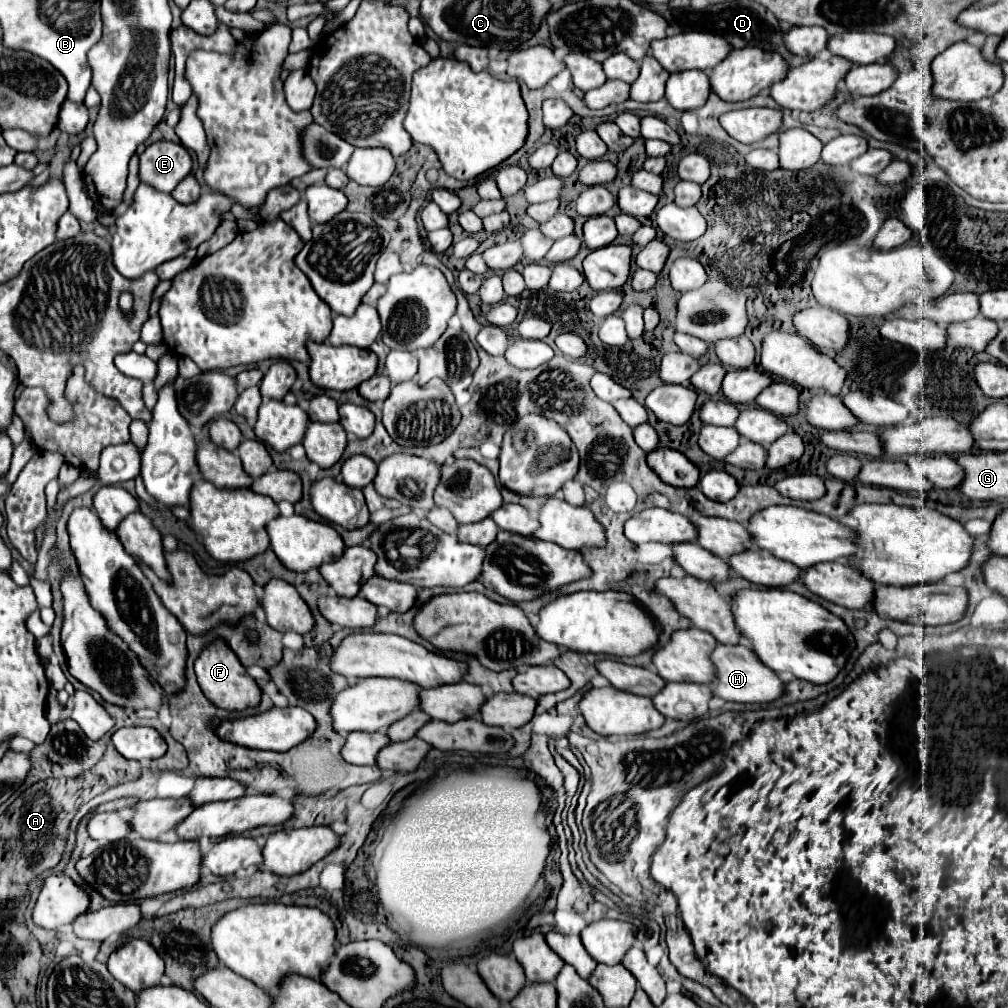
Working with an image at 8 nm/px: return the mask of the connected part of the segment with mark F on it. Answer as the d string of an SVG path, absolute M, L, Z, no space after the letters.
M216 639L210 645L206 645L200 651L198 659L194 661L194 673L198 677L198 685L200 685L202 693L214 705L218 705L222 709L228 709L228 711L244 711L246 707L256 707L260 703L260 689L258 689L258 685L244 671L246 669L242 667L242 663L238 661L236 653L232 653L232 649L226 645L224 639Z

